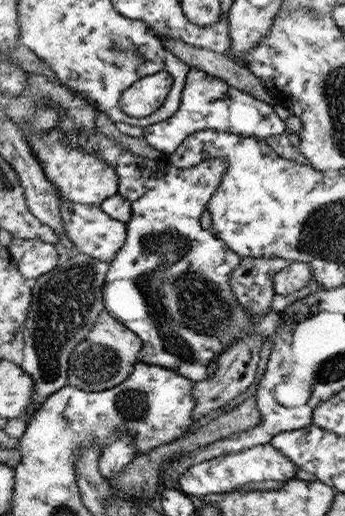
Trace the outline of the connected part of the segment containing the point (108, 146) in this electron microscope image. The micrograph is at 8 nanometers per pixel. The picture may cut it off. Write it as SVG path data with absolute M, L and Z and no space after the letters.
M70 133L65 138L65 144L70 148L97 152L109 162L121 178L119 193L132 202L132 220L127 223L127 244L111 262L104 295L108 312L143 339L143 363L168 367L193 382L200 382L218 371L217 361L226 351L226 346L237 342L241 334L259 333L265 340L273 340L276 327L283 320L281 313L272 309L266 316L256 316L244 308L243 301L236 300L230 280L242 258L223 239L206 229L202 230L200 226L200 216L206 210L208 200L219 190L229 168L228 162L206 159L190 168L177 167L172 165L168 156L163 159L139 156L103 133Z

